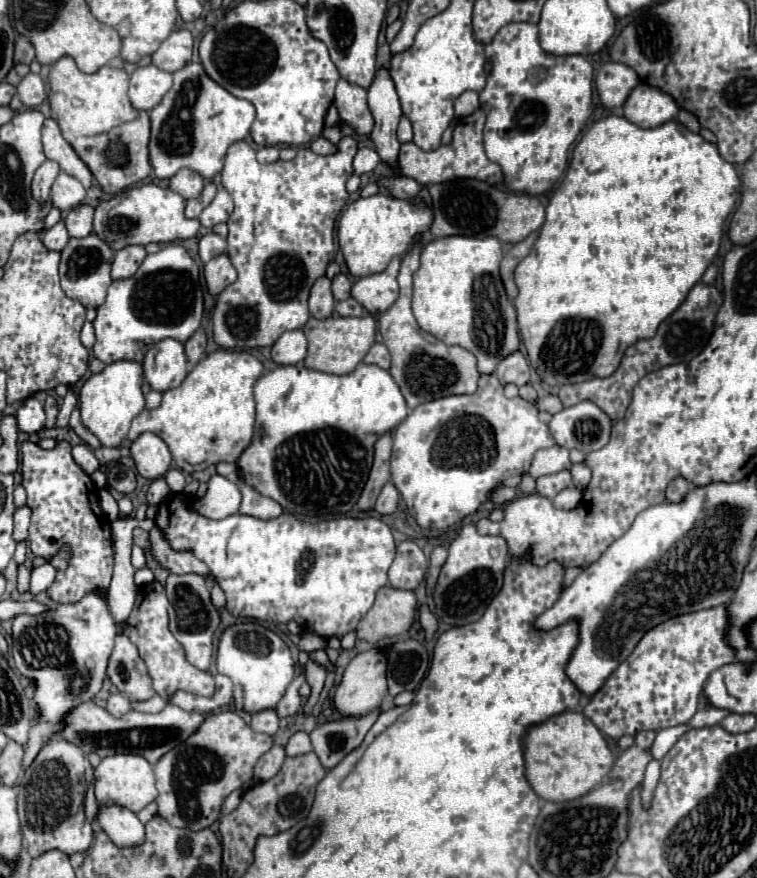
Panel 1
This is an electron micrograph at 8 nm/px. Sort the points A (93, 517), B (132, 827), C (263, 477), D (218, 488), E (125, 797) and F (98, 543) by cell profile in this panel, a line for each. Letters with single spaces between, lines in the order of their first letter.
A F
B
C
D
E

